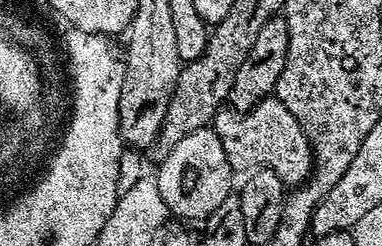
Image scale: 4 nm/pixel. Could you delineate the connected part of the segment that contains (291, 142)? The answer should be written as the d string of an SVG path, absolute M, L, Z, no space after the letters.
M258 99L243 113L227 110L216 112L214 130L218 141L222 141L222 149L226 149L226 161L230 161L233 172L247 173L257 167L274 169L285 185L299 185L311 175L312 147L302 125L298 125L294 113L280 99Z

